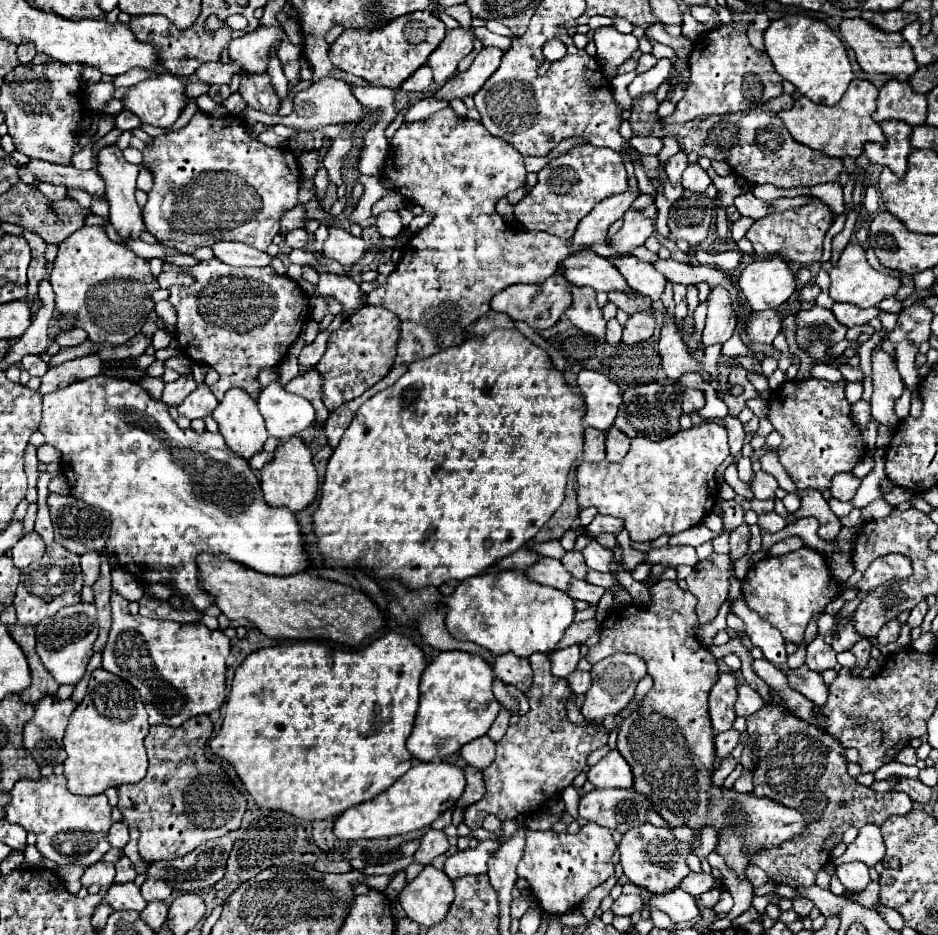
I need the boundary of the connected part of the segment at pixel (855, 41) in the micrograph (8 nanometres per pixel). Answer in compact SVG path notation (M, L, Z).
M864 19L842 21L840 33L844 41L852 47L856 61L864 73L886 73L890 77L898 77L898 75L910 77L918 69L918 63L914 61L914 55L912 55L912 47L902 39L900 33L884 33L870 23L864 23Z

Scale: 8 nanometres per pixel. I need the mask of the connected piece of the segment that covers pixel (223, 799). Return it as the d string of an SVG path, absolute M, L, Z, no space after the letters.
M198 715L180 727L150 727L144 739L150 763L148 775L140 783L118 787L118 809L124 823L140 831L138 851L142 861L176 859L194 851L200 843L240 827L248 799L234 787L226 769L206 757L212 731L208 715Z

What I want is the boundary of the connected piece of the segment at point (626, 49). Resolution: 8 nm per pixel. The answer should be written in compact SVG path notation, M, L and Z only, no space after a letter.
M600 27L594 33L594 43L596 55L608 77L616 77L618 67L638 49L638 39L634 35L622 35L614 27Z

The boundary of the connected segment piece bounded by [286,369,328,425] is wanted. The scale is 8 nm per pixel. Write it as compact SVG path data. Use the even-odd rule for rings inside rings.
M312 369L308 371L306 375L298 375L294 377L288 385L286 385L286 391L290 393L296 393L296 395L302 395L304 399L308 399L312 403L312 407L316 409L316 423L322 425L326 419L328 419L328 411L320 399L320 391L322 391L322 375Z

